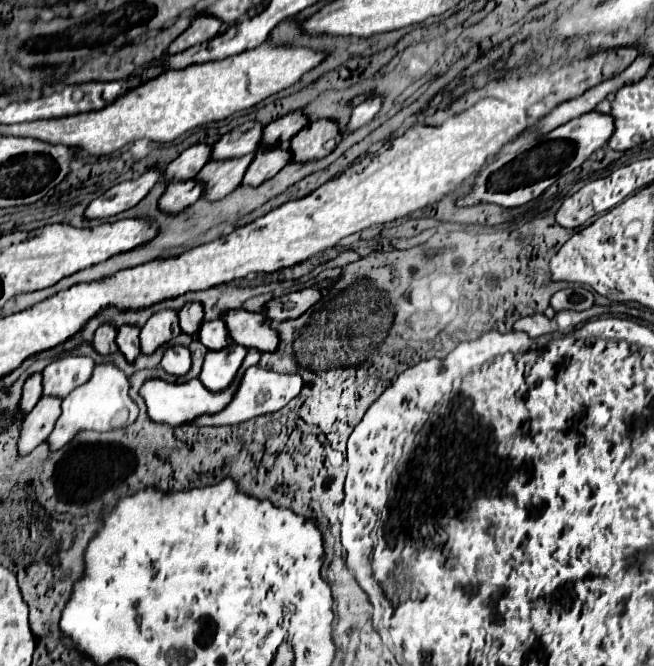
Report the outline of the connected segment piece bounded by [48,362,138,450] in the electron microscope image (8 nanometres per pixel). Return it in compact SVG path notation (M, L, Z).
M112 362L96 364L92 378L84 386L78 386L76 390L72 390L64 398L62 416L56 422L54 432L48 436L50 448L58 450L66 442L70 442L70 438L74 438L74 432L80 432L80 430L108 432L108 430L124 428L130 422L134 422L134 418L138 416L138 406L130 400L128 388L130 388L128 378L116 364Z

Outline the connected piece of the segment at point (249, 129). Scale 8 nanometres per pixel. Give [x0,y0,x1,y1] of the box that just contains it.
[210,122,262,160]

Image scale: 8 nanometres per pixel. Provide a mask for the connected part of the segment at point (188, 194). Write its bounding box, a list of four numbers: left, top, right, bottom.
[158,180,202,216]

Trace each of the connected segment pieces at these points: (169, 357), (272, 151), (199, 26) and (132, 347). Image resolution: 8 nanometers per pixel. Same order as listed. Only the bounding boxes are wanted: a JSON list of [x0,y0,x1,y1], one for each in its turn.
[[160,346,190,376],[242,148,290,186],[168,12,222,54],[116,324,140,362]]

